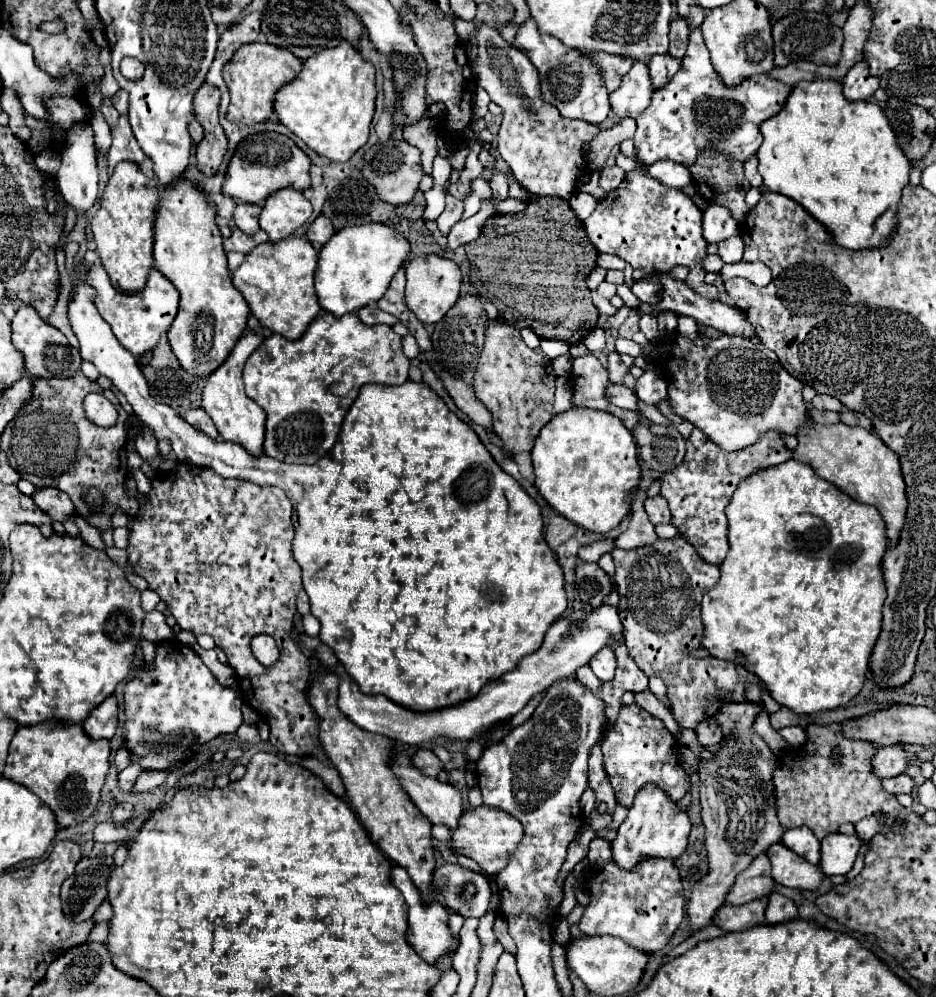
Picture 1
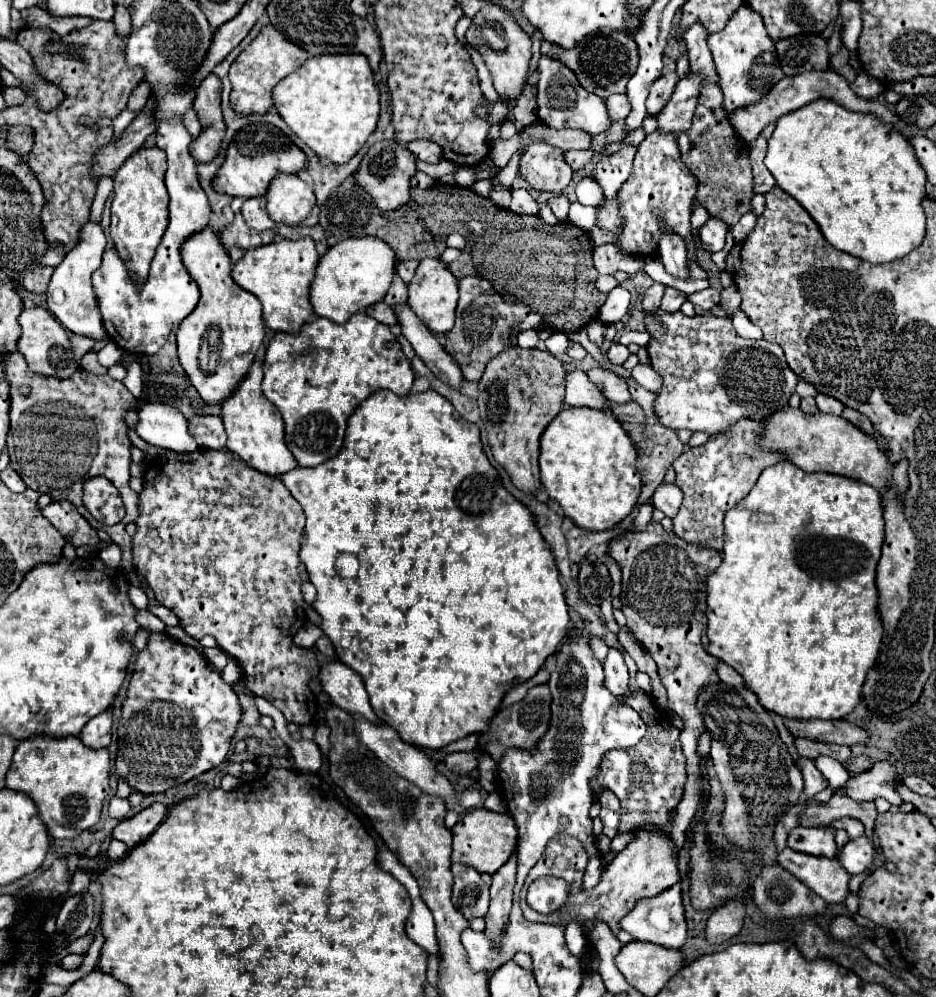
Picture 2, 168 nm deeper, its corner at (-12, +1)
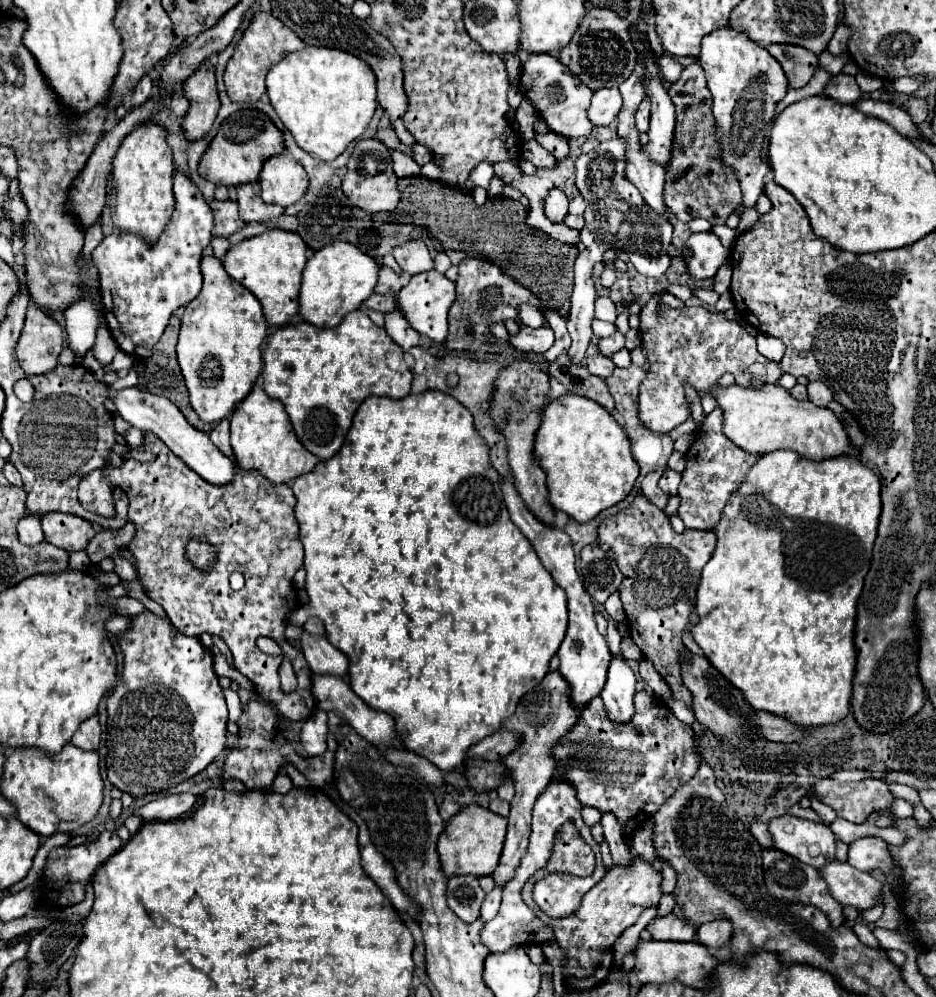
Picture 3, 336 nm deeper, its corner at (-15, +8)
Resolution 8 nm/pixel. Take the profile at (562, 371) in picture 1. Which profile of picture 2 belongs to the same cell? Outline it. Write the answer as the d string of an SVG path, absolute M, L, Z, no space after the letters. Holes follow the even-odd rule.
M592 368L586 372L588 378L598 386L598 390L602 390L602 394L612 400L612 402L630 402L630 392L626 386L626 380L616 376L612 370L606 368Z

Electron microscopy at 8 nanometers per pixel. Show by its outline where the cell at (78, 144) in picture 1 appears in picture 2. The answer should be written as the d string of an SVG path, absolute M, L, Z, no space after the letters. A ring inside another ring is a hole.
M88 222L80 234L80 242L76 244L76 248L66 254L66 258L60 262L60 266L54 268L52 280L50 280L48 290L46 290L48 310L58 318L58 322L66 330L70 330L72 334L88 336L92 340L104 340L106 338L106 330L104 330L100 310L96 304L96 294L94 294L92 282L90 282L92 272L102 262L104 246L106 246L106 238L104 238L102 226Z

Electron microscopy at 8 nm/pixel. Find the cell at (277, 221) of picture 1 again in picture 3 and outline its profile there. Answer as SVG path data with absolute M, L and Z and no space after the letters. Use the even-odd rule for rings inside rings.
M283 153L265 161L259 185L265 203L289 207L307 193L309 175L289 153Z

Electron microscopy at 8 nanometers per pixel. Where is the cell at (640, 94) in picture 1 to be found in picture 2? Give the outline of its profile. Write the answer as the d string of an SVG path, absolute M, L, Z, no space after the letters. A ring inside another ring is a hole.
M618 94L618 96L608 96L606 98L606 110L612 122L624 120L628 116L628 96Z

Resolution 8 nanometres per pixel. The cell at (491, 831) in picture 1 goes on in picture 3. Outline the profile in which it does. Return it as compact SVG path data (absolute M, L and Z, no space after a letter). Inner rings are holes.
M467 805L463 807L445 827L445 831L439 837L439 859L443 865L443 871L447 875L493 875L497 863L499 863L499 855L503 849L503 841L505 841L505 833L507 833L507 817L495 815L489 809L481 807L481 805Z

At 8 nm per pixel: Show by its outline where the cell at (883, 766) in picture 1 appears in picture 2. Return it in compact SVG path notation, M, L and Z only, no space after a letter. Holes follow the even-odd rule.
M876 762L872 770L864 774L854 774L842 788L842 794L856 800L856 802L872 802L878 796L886 798L892 806L900 806L902 798L894 790L896 772L892 770L890 762Z

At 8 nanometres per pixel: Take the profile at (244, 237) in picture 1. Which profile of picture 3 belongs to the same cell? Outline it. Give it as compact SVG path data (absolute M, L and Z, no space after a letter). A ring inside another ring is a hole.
M211 201L209 203L215 215L215 227L213 227L213 235L219 237L229 237L235 231L245 227L245 221L239 219L239 211L237 211L237 203L235 201Z

